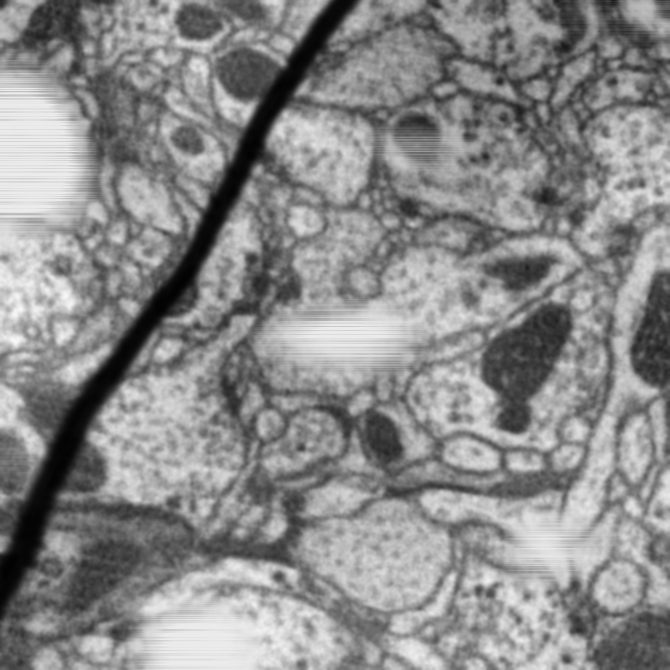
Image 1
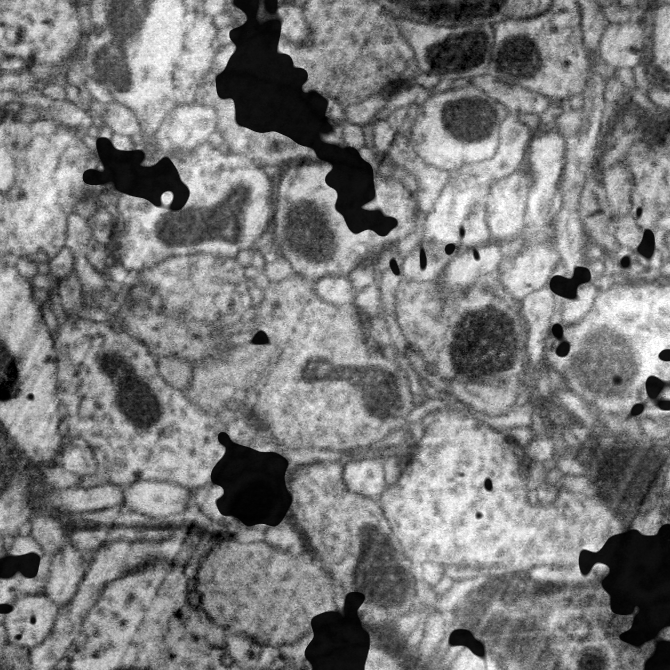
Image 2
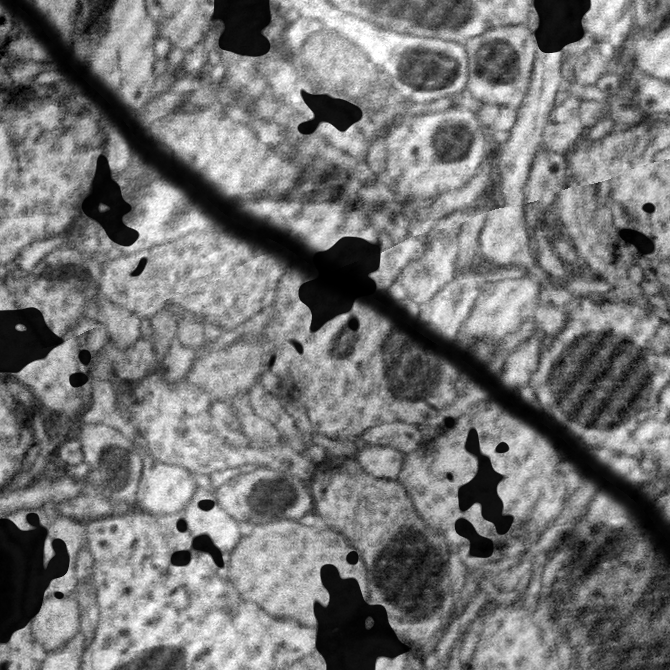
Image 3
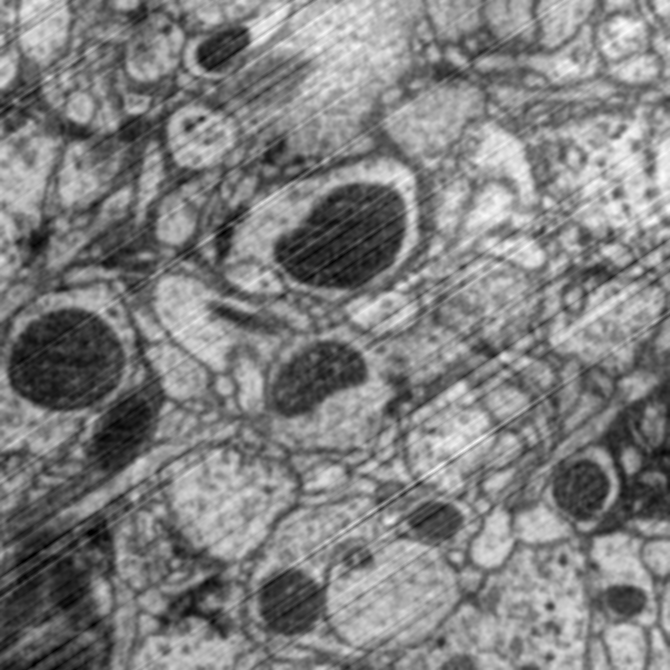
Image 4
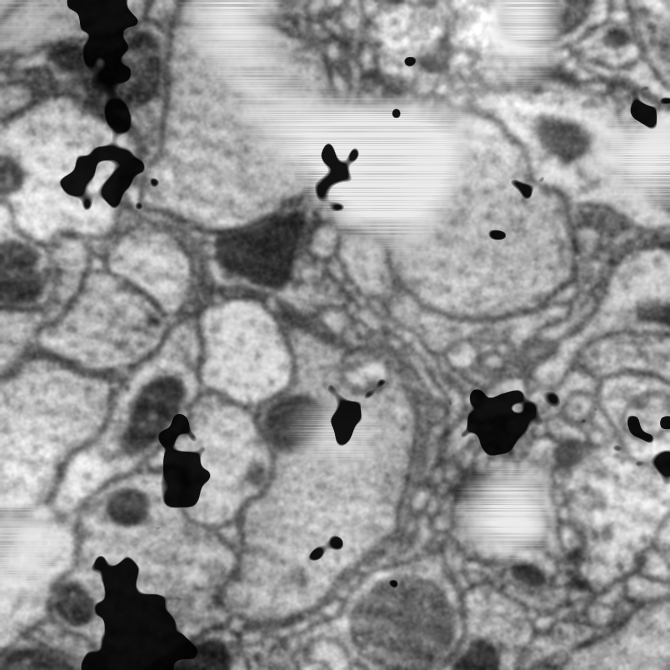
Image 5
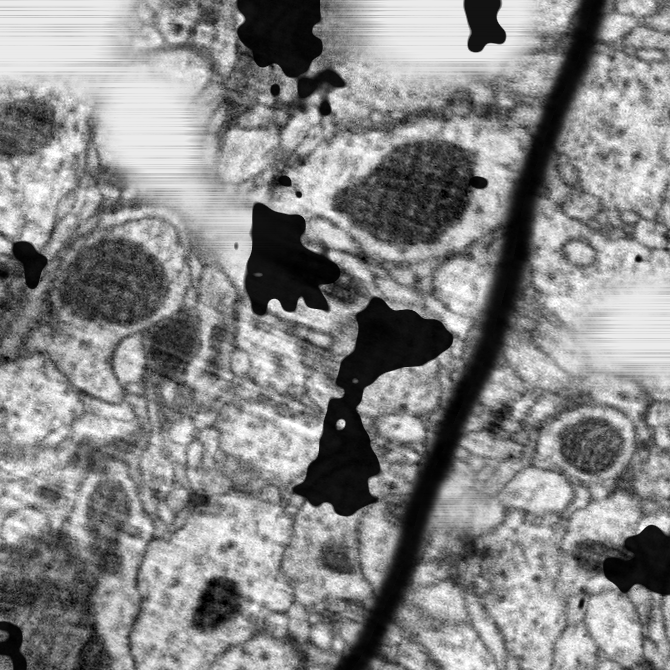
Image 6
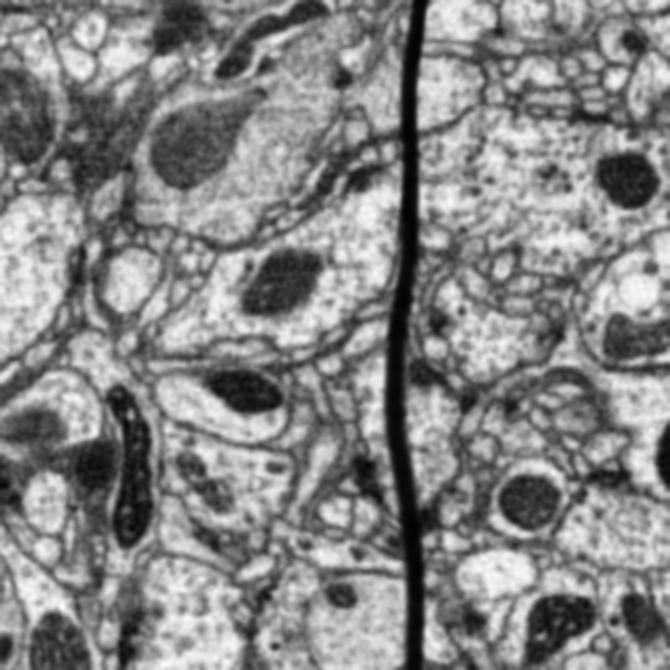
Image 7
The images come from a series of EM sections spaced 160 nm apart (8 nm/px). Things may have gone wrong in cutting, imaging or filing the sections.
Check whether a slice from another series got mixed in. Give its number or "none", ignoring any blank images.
5

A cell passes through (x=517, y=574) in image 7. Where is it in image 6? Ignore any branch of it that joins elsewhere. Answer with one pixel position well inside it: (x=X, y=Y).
(x=539, y=490)

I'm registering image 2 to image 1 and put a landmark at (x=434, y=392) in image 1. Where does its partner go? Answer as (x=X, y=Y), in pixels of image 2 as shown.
(x=210, y=435)

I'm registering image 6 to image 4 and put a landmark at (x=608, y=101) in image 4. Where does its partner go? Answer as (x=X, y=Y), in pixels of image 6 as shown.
(x=627, y=53)

